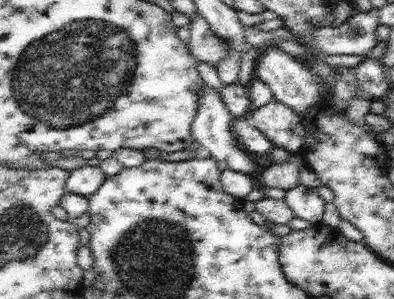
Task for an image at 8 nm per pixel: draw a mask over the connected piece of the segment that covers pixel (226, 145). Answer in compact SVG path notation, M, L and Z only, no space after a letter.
M207 84L205 91L201 91L200 114L197 117L193 129L196 140L210 151L213 158L217 161L226 161L231 169L242 171L249 175L264 172L266 165L260 166L257 164L257 162L249 156L249 150L245 148L240 141L236 129L233 127L235 118L236 116L231 113L222 94Z

